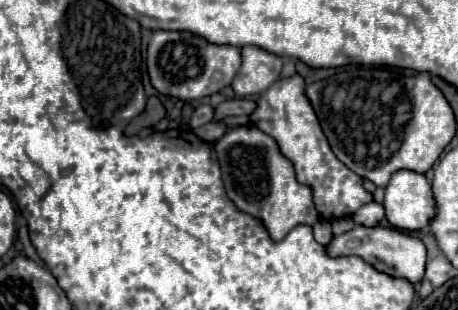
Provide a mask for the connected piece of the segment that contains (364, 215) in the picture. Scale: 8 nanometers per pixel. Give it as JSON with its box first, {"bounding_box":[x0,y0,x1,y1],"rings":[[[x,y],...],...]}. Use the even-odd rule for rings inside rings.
{"bounding_box":[353,202,385,226],"rings":[[[369,202],[353,214],[355,224],[365,224],[365,226],[377,226],[383,222],[383,218],[385,218],[383,206],[379,202]]]}

